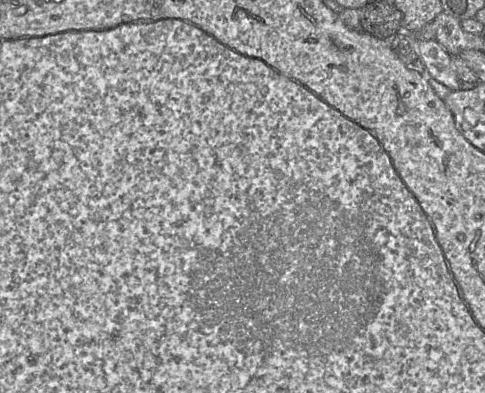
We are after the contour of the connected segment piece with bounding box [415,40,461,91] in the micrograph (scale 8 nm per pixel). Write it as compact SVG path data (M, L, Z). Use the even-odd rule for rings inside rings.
M436 40L415 41L422 61L426 66L425 74L429 74L451 91L461 88L461 81L452 66L452 55Z

